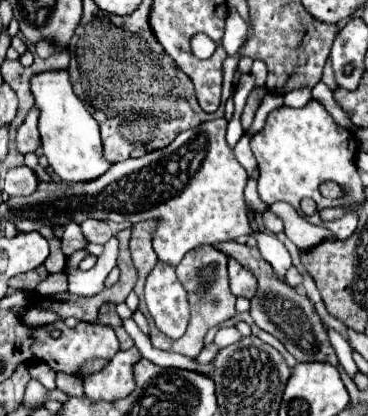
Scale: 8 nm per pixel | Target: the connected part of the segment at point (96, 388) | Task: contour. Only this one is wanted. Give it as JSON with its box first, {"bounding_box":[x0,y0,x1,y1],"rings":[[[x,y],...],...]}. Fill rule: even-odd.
{"bounding_box":[85,348,139,400],"rings":[[[137,348],[117,352],[101,372],[93,372],[85,378],[85,394],[93,400],[119,400],[127,396],[131,388],[135,388],[131,368],[139,358]]]}

